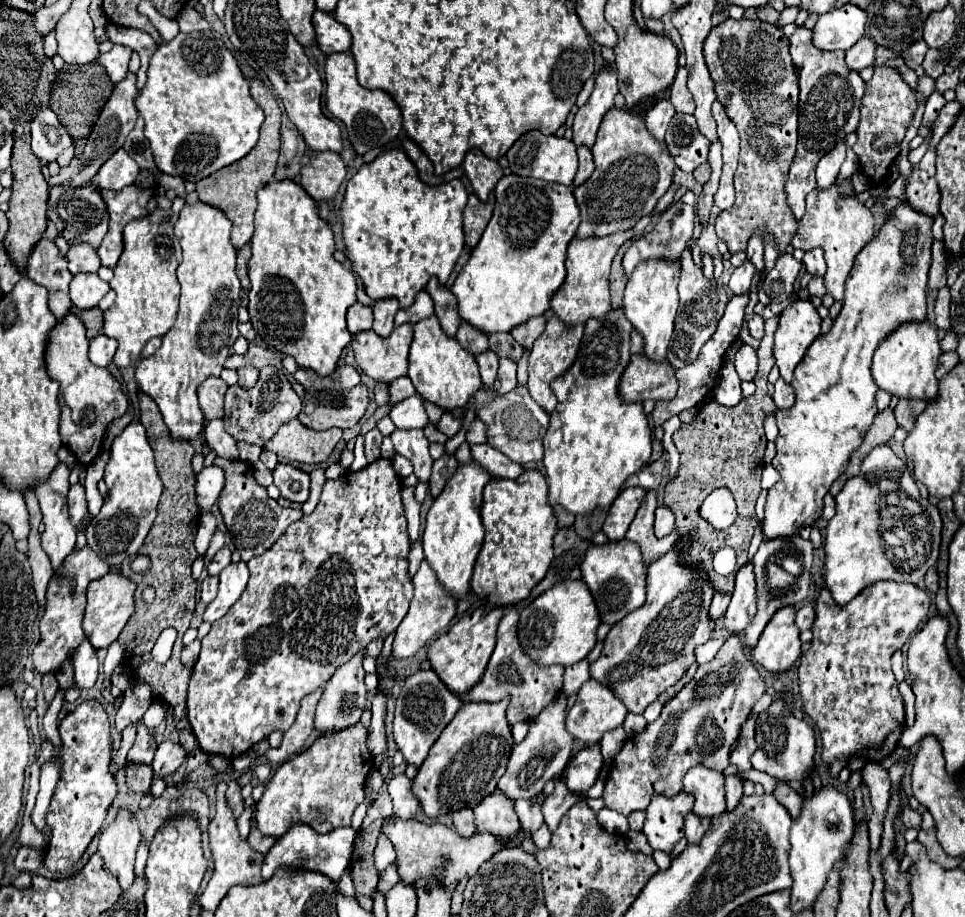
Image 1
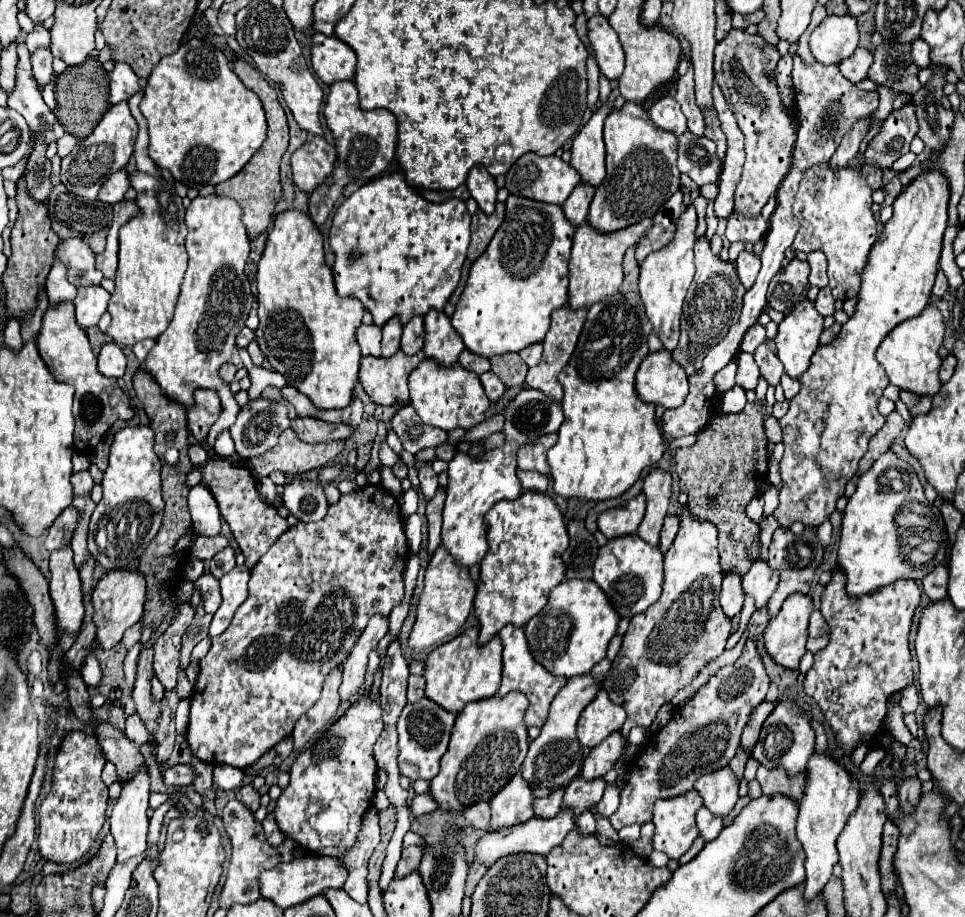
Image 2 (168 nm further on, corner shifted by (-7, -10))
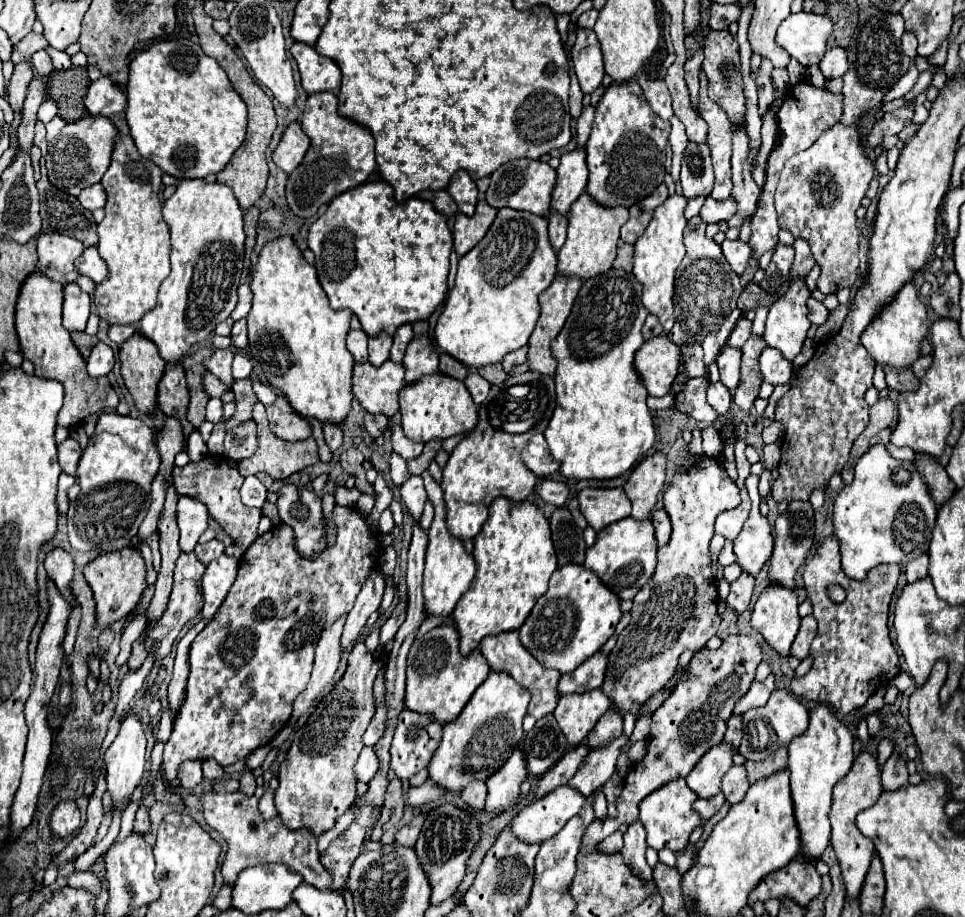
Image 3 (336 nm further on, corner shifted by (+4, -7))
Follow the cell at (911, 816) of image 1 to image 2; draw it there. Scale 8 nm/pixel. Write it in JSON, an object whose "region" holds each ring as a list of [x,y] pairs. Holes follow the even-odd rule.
{"region":[[[912,778],[912,780],[904,780],[898,788],[898,800],[900,800],[900,808],[904,814],[914,814],[918,802],[920,802],[920,780]]]}

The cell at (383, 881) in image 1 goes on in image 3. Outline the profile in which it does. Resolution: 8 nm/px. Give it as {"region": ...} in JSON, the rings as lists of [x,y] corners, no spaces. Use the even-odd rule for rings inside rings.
{"region":[[[417,815],[417,817],[413,817],[405,827],[401,827],[401,829],[397,831],[397,835],[395,835],[395,843],[405,845],[405,847],[413,847],[415,841],[417,841],[417,835],[419,835],[419,831],[421,831],[423,819],[425,819],[423,815]]]}

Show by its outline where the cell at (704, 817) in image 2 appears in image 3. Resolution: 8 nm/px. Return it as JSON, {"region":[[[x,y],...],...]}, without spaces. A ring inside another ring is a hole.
{"region":[[[717,793],[715,797],[709,797],[709,799],[697,799],[697,801],[693,803],[693,809],[701,815],[703,821],[707,821],[707,819],[711,819],[711,817],[721,809],[723,803],[725,803],[723,793]]]}

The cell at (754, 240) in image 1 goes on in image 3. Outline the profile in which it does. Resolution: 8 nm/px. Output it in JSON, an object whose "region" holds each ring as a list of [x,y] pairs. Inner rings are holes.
{"region":[[[743,127],[733,129],[733,197],[737,201],[737,213],[729,221],[729,227],[741,227],[745,217],[751,217],[761,189],[751,177],[751,163],[747,159],[749,145],[747,145],[747,133]]]}

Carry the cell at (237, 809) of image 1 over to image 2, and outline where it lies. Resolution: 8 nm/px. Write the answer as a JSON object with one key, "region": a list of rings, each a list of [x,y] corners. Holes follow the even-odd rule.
{"region":[[[252,784],[238,788],[236,790],[236,800],[240,800],[250,812],[256,812],[260,808],[260,794],[252,788]]]}

